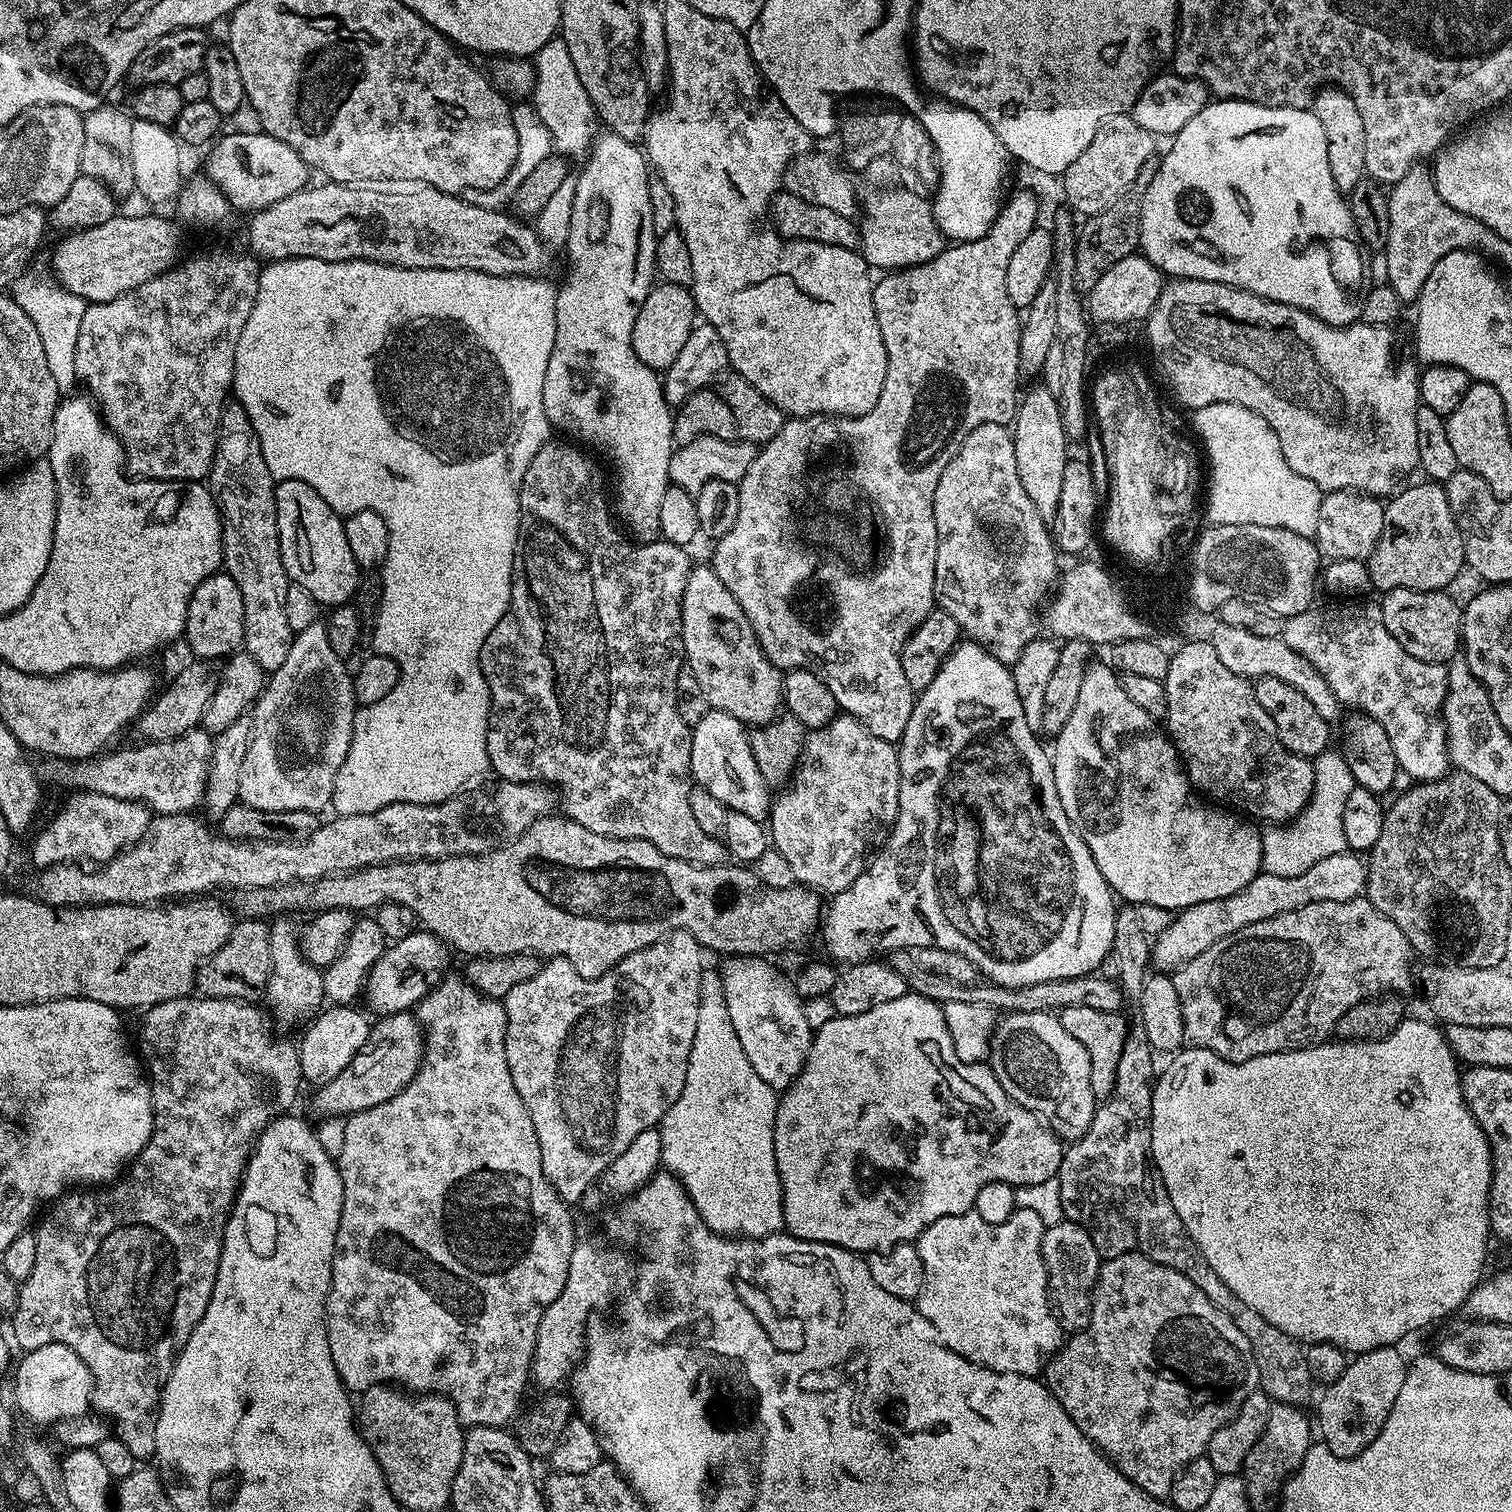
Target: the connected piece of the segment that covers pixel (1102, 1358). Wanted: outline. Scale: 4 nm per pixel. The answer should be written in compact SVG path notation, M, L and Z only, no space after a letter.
M1141 1252L1110 1256L1101 1263L1096 1287L1092 1290L1092 1317L1088 1320L1088 1325L1082 1332L1069 1335L1061 1343L1052 1353L1042 1376L1054 1398L1062 1402L1062 1410L1070 1414L1074 1426L1078 1426L1078 1430L1086 1434L1088 1441L1095 1444L1122 1475L1130 1478L1130 1482L1157 1498L1171 1497L1172 1487L1180 1471L1194 1458L1207 1453L1210 1438L1214 1438L1214 1434L1218 1434L1222 1426L1231 1422L1234 1414L1238 1414L1238 1406L1242 1406L1242 1402L1246 1402L1246 1398L1250 1398L1250 1394L1260 1386L1258 1366L1254 1362L1250 1342L1246 1342L1246 1334L1242 1334L1242 1330L1234 1326L1231 1318L1218 1306L1214 1306L1214 1302L1210 1302L1210 1298L1206 1298L1206 1294L1202 1294L1202 1290L1198 1290L1198 1286L1194 1286L1190 1278L1178 1274L1178 1270L1170 1270L1154 1262Z

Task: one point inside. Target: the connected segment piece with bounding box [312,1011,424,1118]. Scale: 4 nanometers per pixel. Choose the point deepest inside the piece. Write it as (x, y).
(395, 1048)

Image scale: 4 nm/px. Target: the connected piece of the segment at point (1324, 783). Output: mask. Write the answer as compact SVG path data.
M1329 750L1315 757L1314 786L1308 805L1300 811L1295 820L1283 826L1272 826L1263 833L1264 851L1263 871L1279 876L1302 874L1314 862L1333 856L1348 848L1346 834L1342 834L1342 810L1350 790L1357 788L1357 782L1350 766L1339 751Z

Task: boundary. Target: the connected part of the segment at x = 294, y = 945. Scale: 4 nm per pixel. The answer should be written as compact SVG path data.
M273 919L268 929L272 973L266 989L266 1008L277 1021L289 1020L290 1023L296 1024L299 1020L307 1021L325 1003L324 974L304 957L304 952L300 949L298 928L288 920L291 919Z

